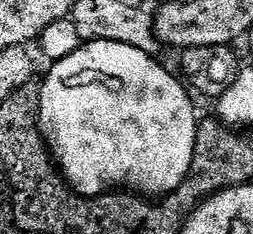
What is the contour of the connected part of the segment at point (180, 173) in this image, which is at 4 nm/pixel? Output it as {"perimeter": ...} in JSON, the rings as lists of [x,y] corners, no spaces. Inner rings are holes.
{"perimeter":[[[90,41],[51,66],[40,89],[39,132],[64,180],[81,197],[102,197],[123,187],[156,199],[174,192],[186,179],[194,159],[198,116],[181,78],[171,77],[156,60],[124,41]]]}

